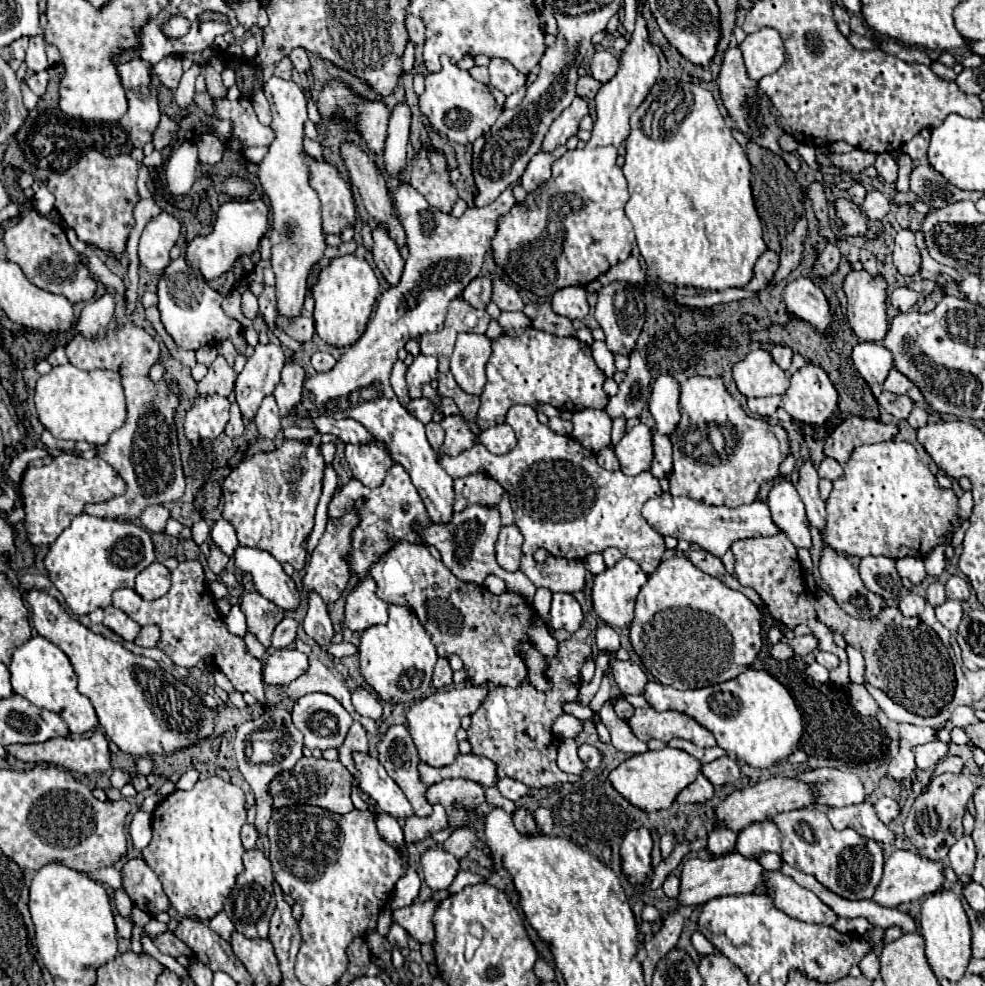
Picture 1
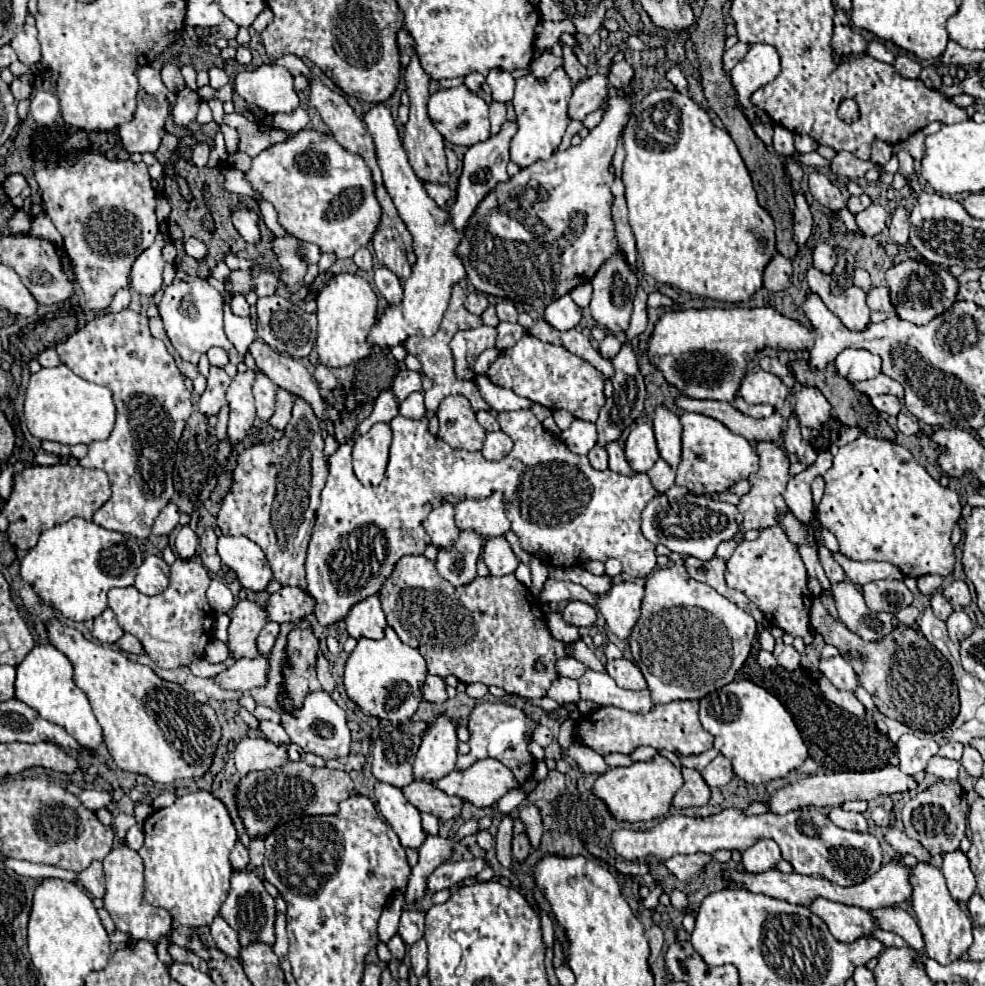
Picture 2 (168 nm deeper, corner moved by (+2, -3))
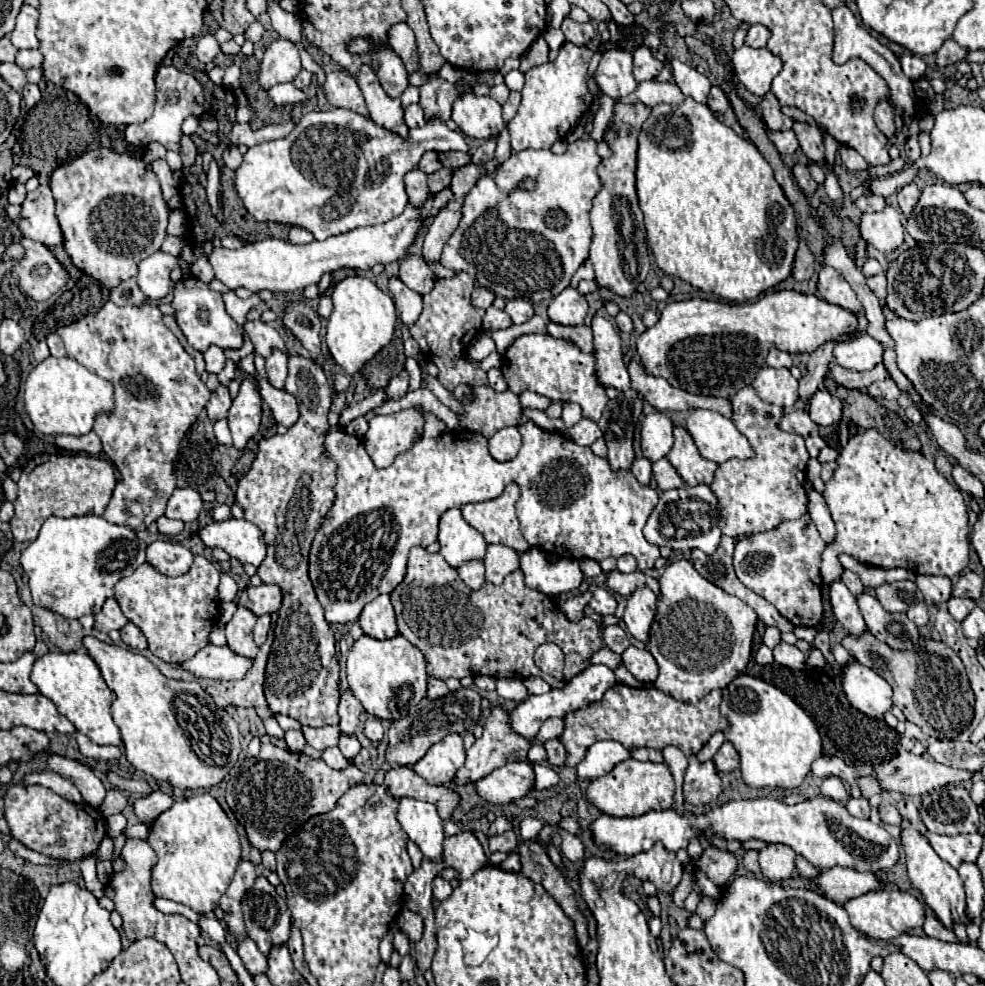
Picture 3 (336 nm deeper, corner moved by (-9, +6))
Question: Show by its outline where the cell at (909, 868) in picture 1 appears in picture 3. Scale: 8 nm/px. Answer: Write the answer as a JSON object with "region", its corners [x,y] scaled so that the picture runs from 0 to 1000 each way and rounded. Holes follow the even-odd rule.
{"region":[[[857,879],[832,883],[826,896],[835,902],[839,910],[843,910],[847,916],[853,918],[859,916],[859,912],[867,912],[881,904],[893,902],[893,894],[887,889],[887,885],[873,885],[869,881],[857,881]]]}

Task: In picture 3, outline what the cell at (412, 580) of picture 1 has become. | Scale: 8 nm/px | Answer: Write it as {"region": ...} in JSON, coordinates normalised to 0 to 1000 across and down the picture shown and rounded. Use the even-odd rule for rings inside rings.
{"region":[[[428,555],[416,557],[414,565],[414,581],[410,589],[396,601],[398,614],[402,620],[404,628],[404,640],[408,646],[412,646],[418,654],[422,654],[430,666],[432,666],[432,683],[435,687],[443,689],[455,689],[463,687],[469,689],[473,685],[485,687],[485,685],[495,685],[495,687],[520,687],[520,689],[534,689],[540,685],[550,687],[560,699],[569,699],[579,691],[583,685],[593,681],[599,674],[601,662],[611,658],[611,648],[607,642],[607,632],[599,626],[591,626],[589,630],[577,630],[575,624],[569,620],[564,610],[554,605],[552,601],[546,601],[544,597],[536,597],[532,593],[530,579],[522,579],[514,585],[510,593],[497,593],[491,591],[489,597],[479,599],[473,597],[471,589],[465,585],[463,577],[457,577],[453,573],[451,565],[447,561],[435,561]],[[552,652],[562,652],[571,658],[575,664],[575,676],[573,676],[573,691],[564,691],[562,687],[550,683],[544,672],[542,672],[542,662],[548,654]]]}

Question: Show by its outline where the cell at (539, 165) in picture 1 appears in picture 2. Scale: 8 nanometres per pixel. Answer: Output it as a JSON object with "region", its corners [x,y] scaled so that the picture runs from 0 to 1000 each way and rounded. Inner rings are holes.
{"region":[[[572,69],[563,71],[555,79],[555,83],[549,83],[547,79],[543,79],[539,75],[525,81],[521,108],[525,114],[527,132],[525,132],[523,140],[519,142],[519,162],[527,170],[535,170],[545,162],[555,162],[565,152],[565,148],[574,136],[574,130],[578,126],[576,103],[580,99],[580,93],[582,93],[582,87]]]}

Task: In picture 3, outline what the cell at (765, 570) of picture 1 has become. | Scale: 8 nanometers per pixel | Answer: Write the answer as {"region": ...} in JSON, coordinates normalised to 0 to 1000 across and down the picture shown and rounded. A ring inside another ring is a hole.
{"region":[[[822,522],[796,528],[778,541],[753,545],[745,557],[745,577],[749,587],[784,612],[792,624],[806,634],[828,636],[835,628],[835,587],[832,587],[832,563],[839,551],[835,549]]]}

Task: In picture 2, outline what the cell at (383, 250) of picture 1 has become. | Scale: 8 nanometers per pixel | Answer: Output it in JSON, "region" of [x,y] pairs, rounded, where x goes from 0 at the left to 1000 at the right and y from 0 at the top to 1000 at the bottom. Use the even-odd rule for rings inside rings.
{"region":[[[387,270],[381,274],[381,290],[391,300],[395,308],[405,308],[409,302],[409,290],[401,276],[397,276],[393,270]]]}

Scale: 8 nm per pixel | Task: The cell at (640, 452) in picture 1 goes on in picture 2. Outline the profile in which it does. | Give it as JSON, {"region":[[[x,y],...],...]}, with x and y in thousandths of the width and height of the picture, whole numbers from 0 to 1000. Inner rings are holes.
{"region":[[[659,430],[643,432],[635,448],[635,465],[643,479],[657,479],[669,467],[663,434]]]}

